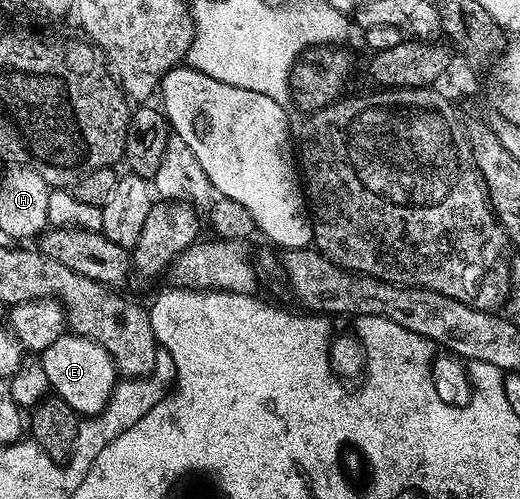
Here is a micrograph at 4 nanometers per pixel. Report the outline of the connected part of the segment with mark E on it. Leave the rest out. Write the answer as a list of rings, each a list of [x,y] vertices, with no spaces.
[[[67,332],[58,337],[56,344],[48,344],[48,348],[42,350],[40,359],[49,389],[69,406],[86,406],[87,415],[93,416],[109,404],[114,383],[119,381],[120,375],[112,356],[108,356],[108,352],[104,352],[100,344],[87,342],[73,332]]]

